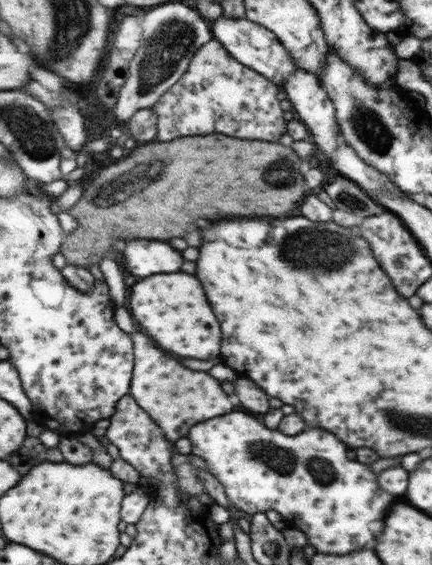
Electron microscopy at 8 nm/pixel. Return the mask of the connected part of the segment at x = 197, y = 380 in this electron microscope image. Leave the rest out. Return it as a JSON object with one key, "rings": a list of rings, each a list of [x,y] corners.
{"rings":[[[132,333],[136,337],[136,373],[132,373],[132,397],[140,401],[140,407],[146,413],[152,413],[156,417],[156,425],[168,433],[168,441],[173,443],[180,439],[186,438],[188,429],[194,423],[200,423],[204,419],[224,415],[232,409],[226,393],[220,389],[218,381],[204,371],[190,371],[170,359],[164,351],[154,347],[154,343],[140,333]]]}

